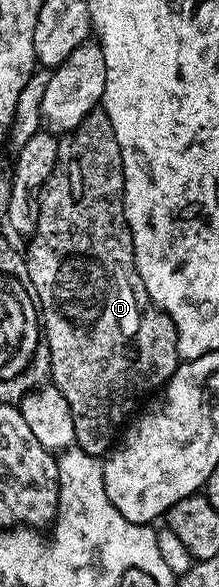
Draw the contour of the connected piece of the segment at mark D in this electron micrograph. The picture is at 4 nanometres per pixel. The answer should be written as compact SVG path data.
M101 109L91 111L85 117L85 121L81 121L81 125L77 125L73 130L66 132L58 142L56 165L39 194L40 215L37 217L34 234L30 236L31 248L26 248L25 258L29 269L29 277L35 286L35 297L41 312L41 335L45 340L45 346L51 358L49 379L69 403L69 410L73 415L73 427L76 430L74 446L79 447L86 455L103 457L110 452L116 442L117 432L128 422L129 416L136 410L135 399L144 398L143 400L146 400L152 394L150 391L154 387L155 390L162 388L163 384L171 378L171 374L179 368L181 362L179 350L177 349L177 337L179 334L169 316L160 307L155 306L155 303L149 297L149 293L145 293L145 285L137 273L135 254L133 253L133 237L123 212L123 162L121 161L121 149L117 145L117 137L113 133L113 125L109 125L109 117Z

